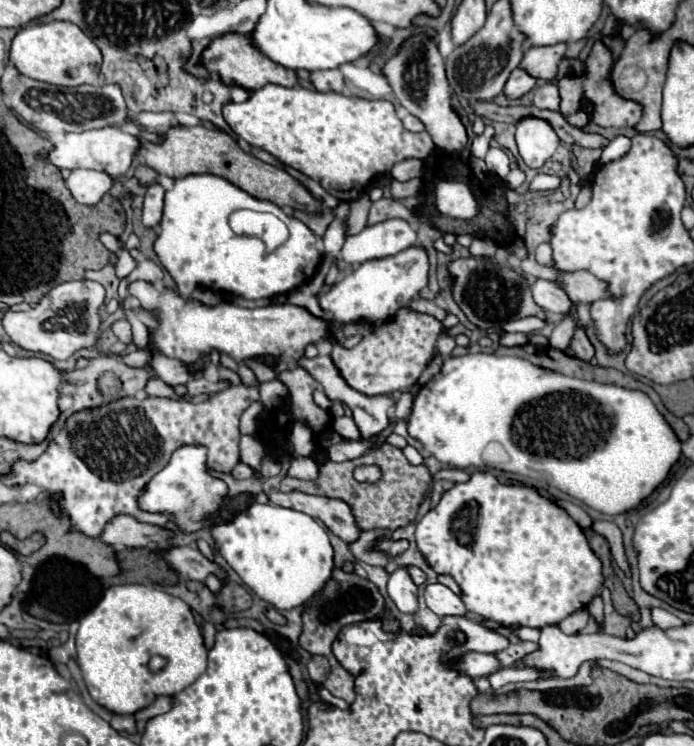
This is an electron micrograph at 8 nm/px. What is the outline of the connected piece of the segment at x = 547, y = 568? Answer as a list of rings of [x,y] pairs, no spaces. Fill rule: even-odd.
[[[474,472],[472,478],[464,484],[454,484],[440,500],[440,504],[436,508],[432,508],[416,526],[416,544],[418,550],[422,552],[424,560],[430,564],[432,570],[436,570],[438,574],[450,574],[454,578],[454,582],[460,586],[460,598],[464,600],[466,608],[482,618],[494,620],[502,626],[530,626],[530,628],[538,628],[542,630],[544,626],[550,624],[560,624],[566,616],[570,616],[576,610],[582,610],[588,606],[588,602],[596,596],[602,594],[604,588],[604,576],[602,576],[602,562],[600,558],[590,550],[588,540],[584,536],[584,532],[580,530],[580,526],[562,510],[558,508],[554,502],[542,498],[534,488],[526,488],[526,486],[504,486],[500,484],[490,472]]]

